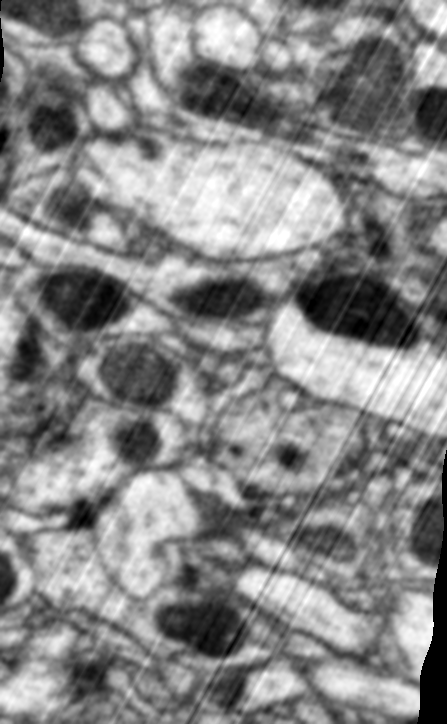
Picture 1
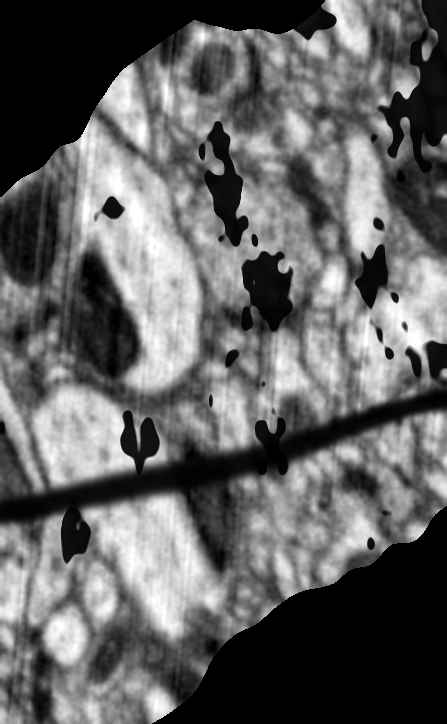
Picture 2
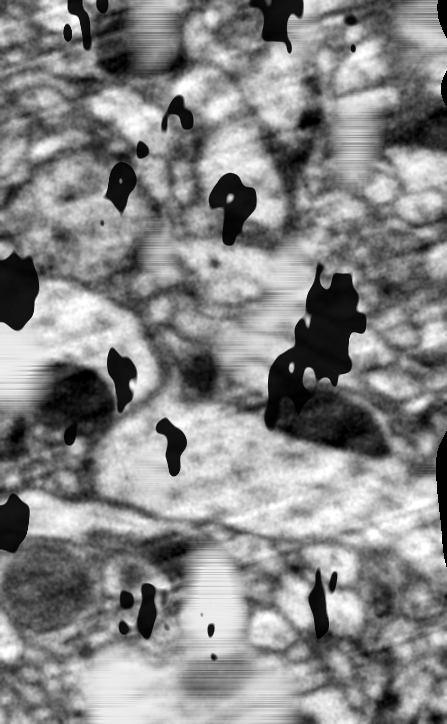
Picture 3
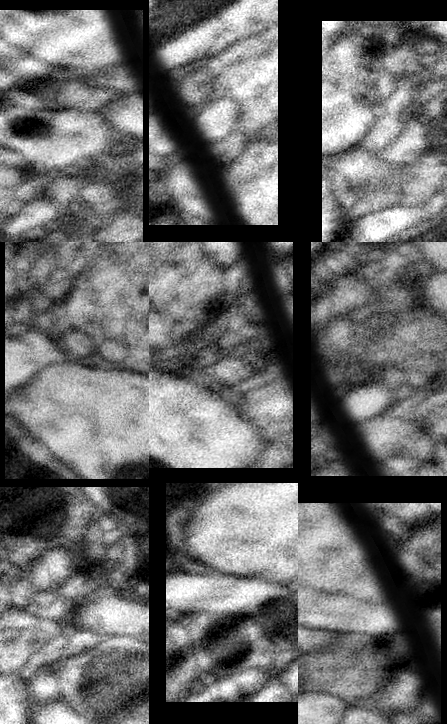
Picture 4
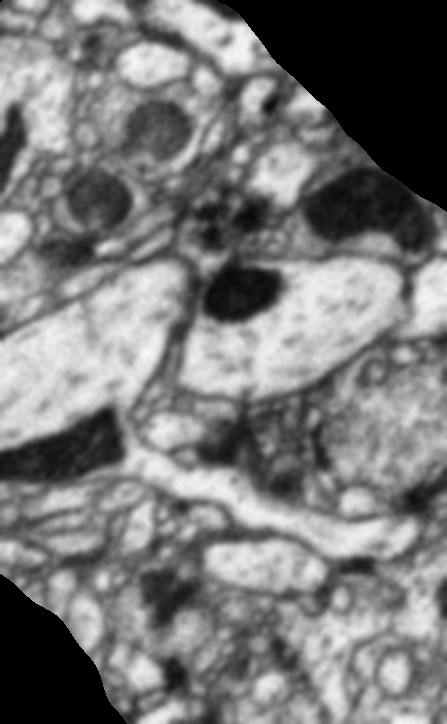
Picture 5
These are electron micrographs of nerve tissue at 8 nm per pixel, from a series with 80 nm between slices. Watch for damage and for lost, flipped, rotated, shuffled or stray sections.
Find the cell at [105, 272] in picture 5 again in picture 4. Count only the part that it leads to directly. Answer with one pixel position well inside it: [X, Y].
[308, 640]

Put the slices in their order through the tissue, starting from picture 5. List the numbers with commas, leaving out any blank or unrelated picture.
5, 4, 3, 2, 1

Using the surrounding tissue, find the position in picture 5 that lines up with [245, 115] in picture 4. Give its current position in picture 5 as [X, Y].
[381, 695]

